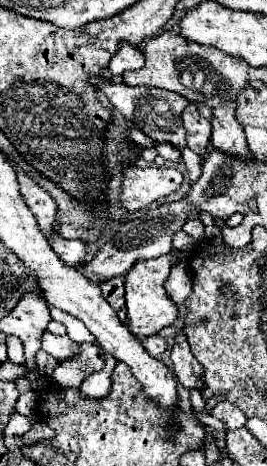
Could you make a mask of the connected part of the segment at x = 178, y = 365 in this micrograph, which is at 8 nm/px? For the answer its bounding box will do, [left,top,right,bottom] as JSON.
[171,331,203,391]

